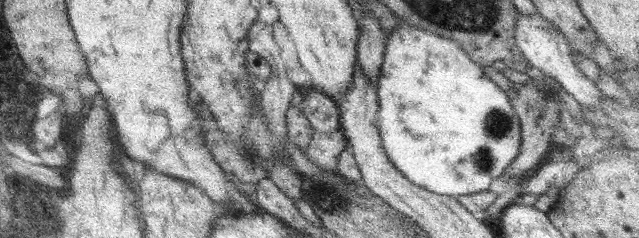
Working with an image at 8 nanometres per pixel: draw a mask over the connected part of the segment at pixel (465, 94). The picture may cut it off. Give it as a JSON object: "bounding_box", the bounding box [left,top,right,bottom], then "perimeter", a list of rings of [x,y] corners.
{"bounding_box":[376,20,520,197],"perimeter":[[[403,20],[400,25],[387,33],[380,77],[376,81],[379,104],[376,124],[389,159],[409,181],[437,195],[459,197],[495,189],[496,182],[520,152],[520,119],[509,96],[456,41],[417,29],[408,21]]]}

